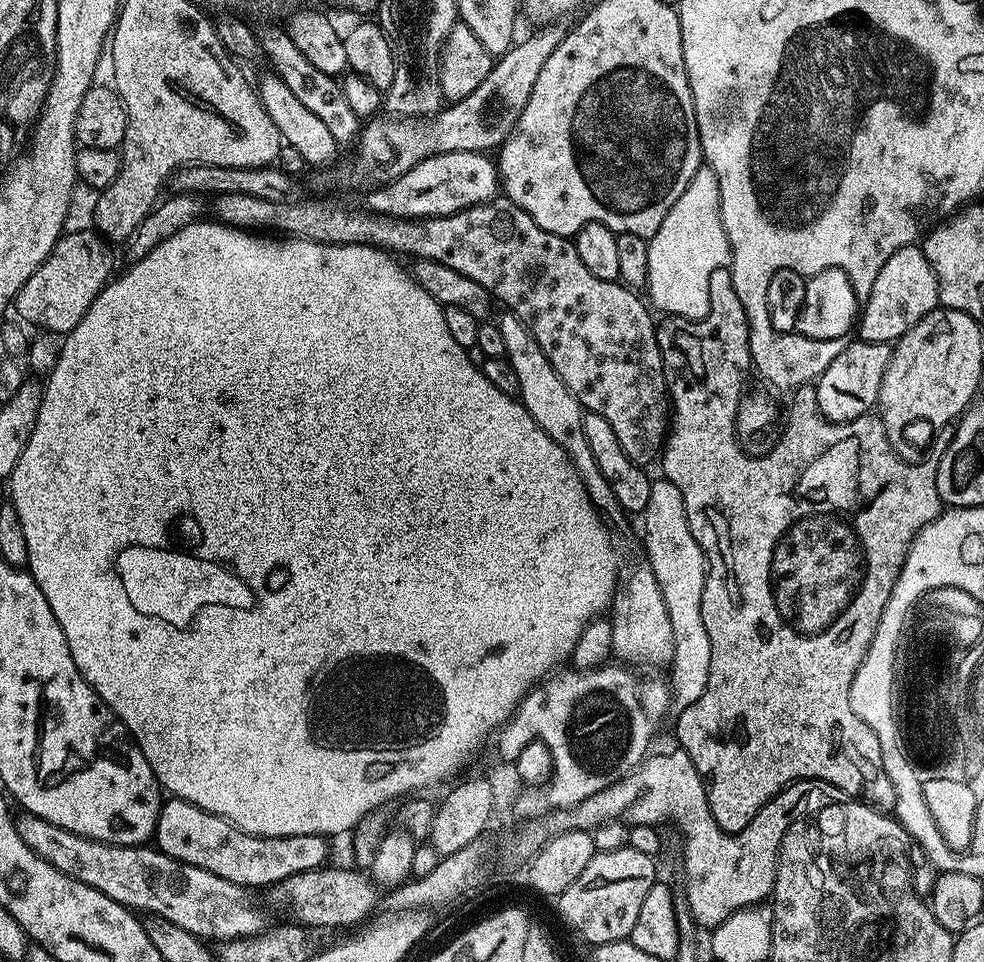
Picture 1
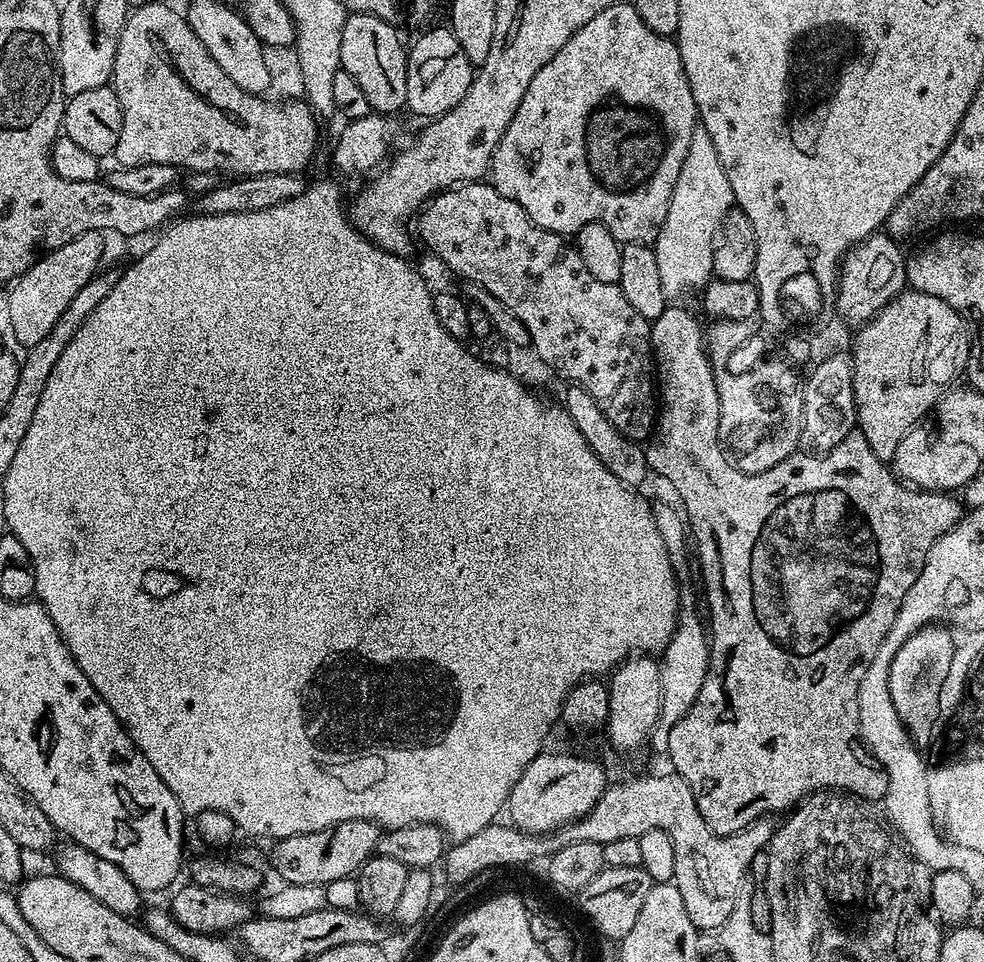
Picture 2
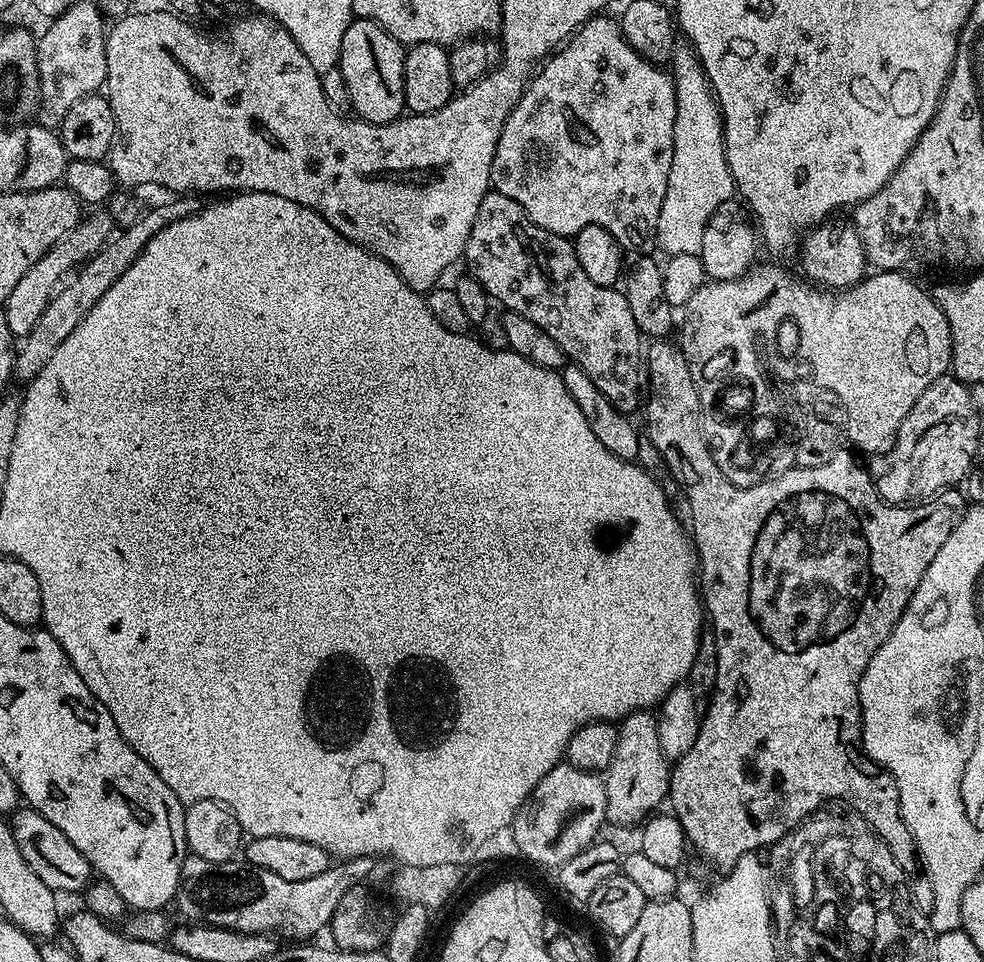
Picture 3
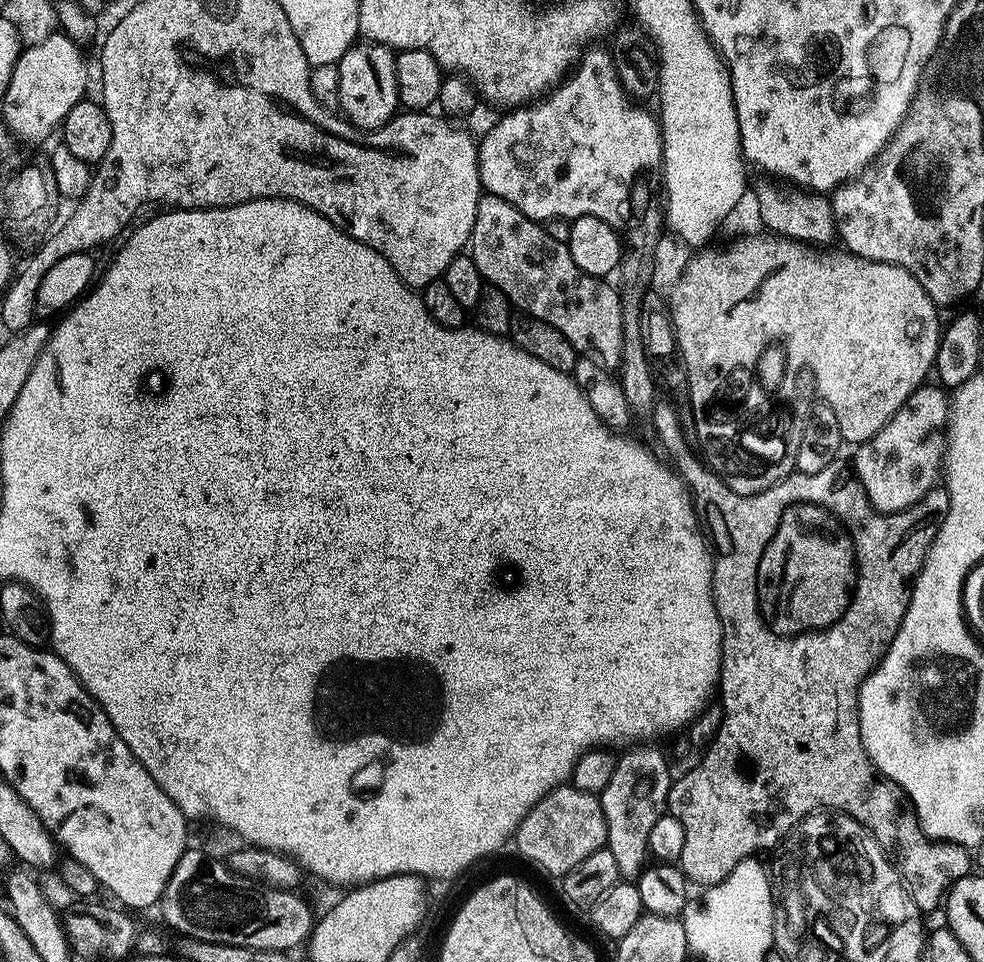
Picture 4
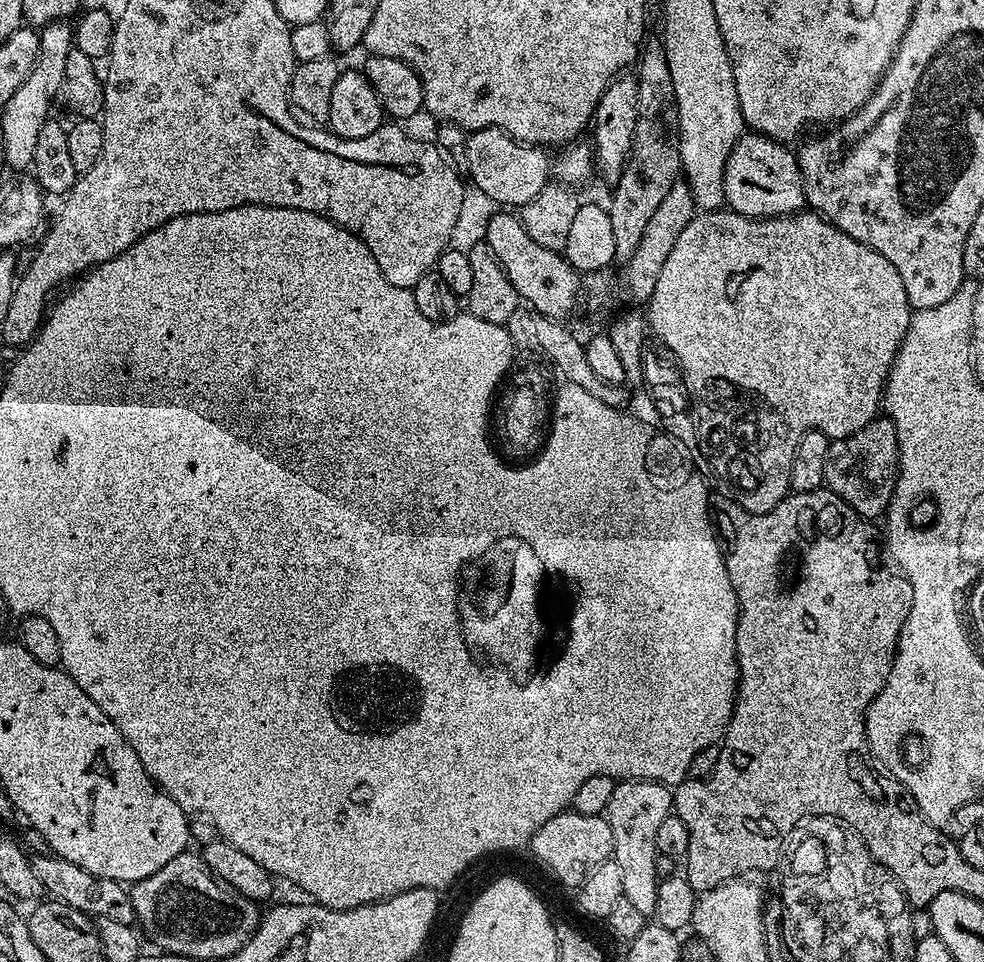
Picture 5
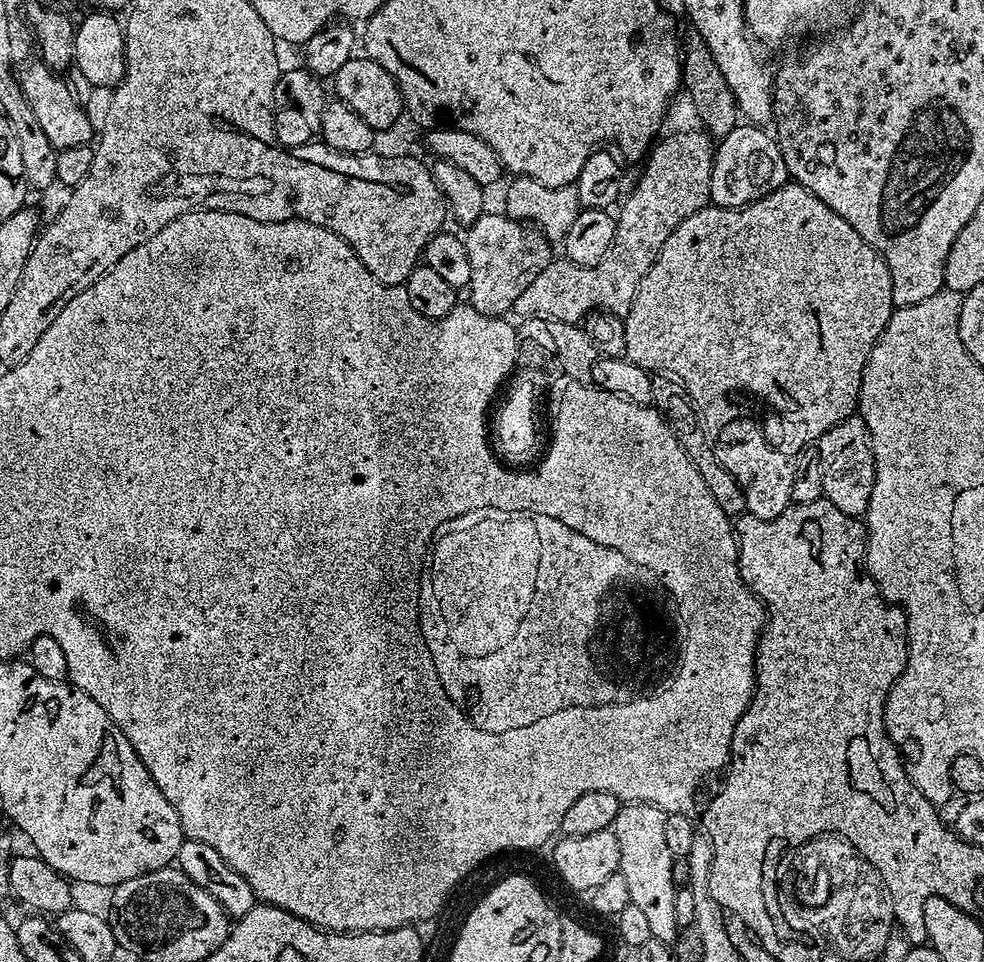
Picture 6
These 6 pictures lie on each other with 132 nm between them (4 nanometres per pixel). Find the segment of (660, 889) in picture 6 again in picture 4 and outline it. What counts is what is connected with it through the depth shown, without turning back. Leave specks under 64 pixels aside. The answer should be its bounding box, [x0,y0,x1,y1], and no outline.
[598,746,674,882]

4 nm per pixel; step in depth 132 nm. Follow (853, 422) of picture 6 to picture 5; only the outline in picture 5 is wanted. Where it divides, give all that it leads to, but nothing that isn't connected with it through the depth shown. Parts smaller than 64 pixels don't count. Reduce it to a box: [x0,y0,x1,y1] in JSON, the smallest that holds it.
[824,418,900,522]

